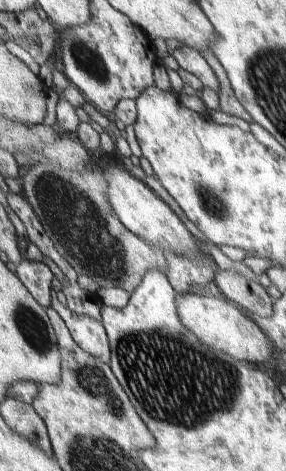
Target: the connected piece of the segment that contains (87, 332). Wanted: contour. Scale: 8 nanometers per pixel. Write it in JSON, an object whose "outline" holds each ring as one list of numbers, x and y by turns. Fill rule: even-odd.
{"outline":[[52,291,52,308,58,310,60,318,66,322,71,330,75,341,79,343,88,354,99,358,102,362,110,364,112,362,112,352,109,336,103,321,96,320,92,316,79,315,72,312,70,308,62,306,56,298,56,293]]}

